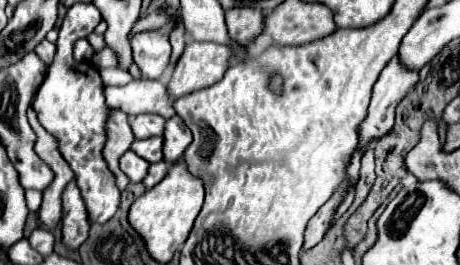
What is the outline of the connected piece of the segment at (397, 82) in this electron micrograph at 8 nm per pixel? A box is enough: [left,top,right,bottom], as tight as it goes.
[334,56,420,218]

